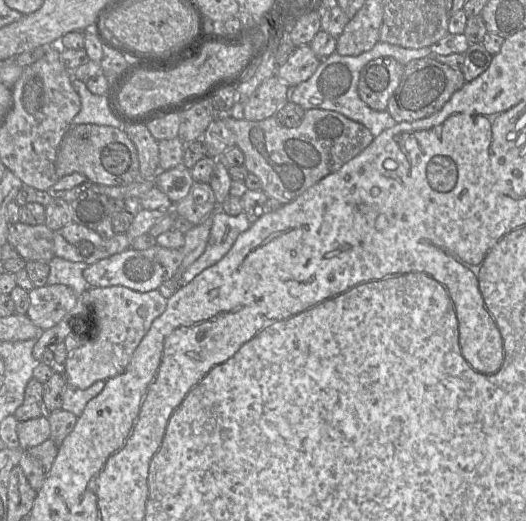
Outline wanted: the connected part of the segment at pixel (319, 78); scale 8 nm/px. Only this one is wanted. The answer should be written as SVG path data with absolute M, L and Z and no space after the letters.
M378 41L375 46L358 56L341 56L333 53L321 60L315 73L306 81L289 89L289 101L300 105L304 110L324 109L343 114L347 118L363 124L374 137L384 130L397 124L387 110L377 111L365 104L358 93L358 82L361 69L371 60L380 57L393 57L402 65L406 65L414 59L429 57L432 51L429 47L419 49L404 48L386 42Z

